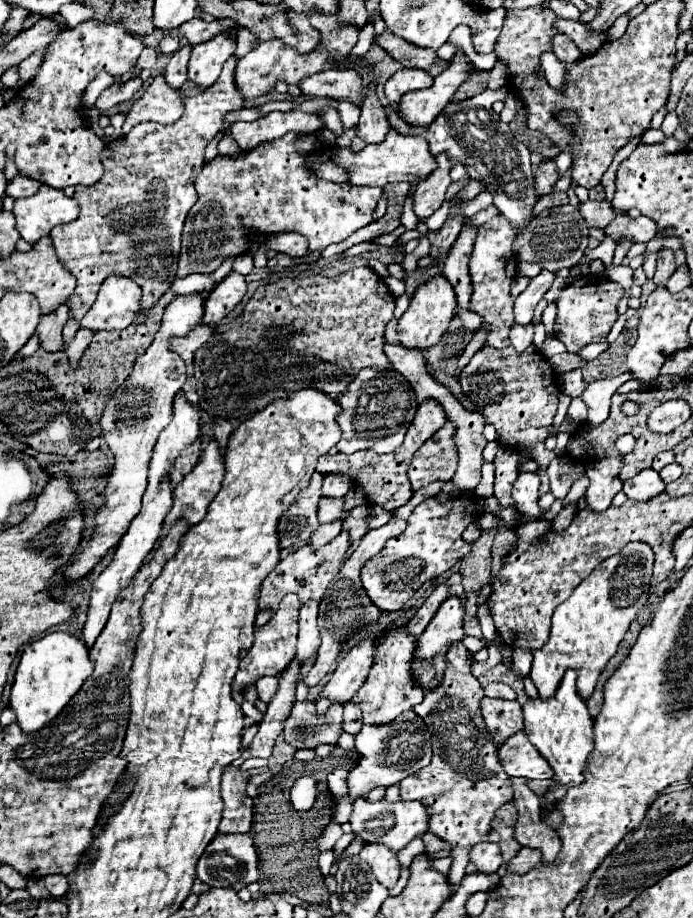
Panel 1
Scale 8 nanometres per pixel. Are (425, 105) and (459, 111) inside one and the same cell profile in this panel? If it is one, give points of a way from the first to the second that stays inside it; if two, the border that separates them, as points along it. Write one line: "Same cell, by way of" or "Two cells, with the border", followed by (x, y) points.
Two cells, with the border (395, 106), (398, 117), (402, 118), (409, 126), (413, 126), (416, 129), (427, 129), (452, 101)

